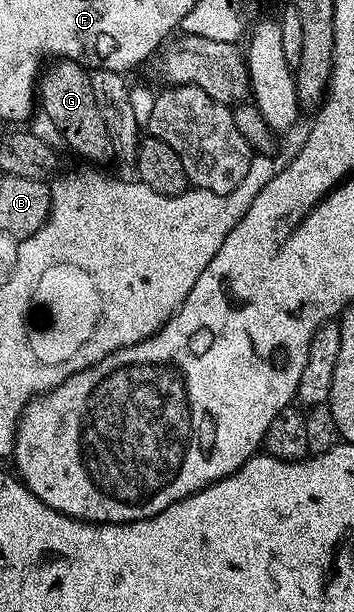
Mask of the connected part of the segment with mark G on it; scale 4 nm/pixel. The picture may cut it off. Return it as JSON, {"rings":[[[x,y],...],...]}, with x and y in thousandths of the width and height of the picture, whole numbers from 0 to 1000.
{"rings":[[[175,96],[138,103],[107,137],[107,170],[119,181],[153,193],[164,212],[175,212],[181,235],[203,240],[232,260],[294,261],[319,253],[299,198],[266,160],[254,118],[234,105]]]}

